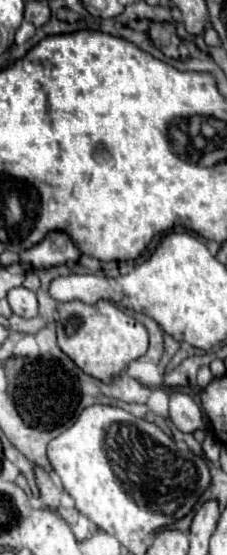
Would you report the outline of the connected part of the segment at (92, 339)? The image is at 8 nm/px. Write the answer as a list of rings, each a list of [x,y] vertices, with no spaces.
[[[69,301],[59,307],[57,343],[61,351],[87,375],[113,383],[113,379],[127,369],[127,365],[143,357],[149,349],[147,329],[131,315],[121,311],[109,301],[87,305],[83,301]]]

